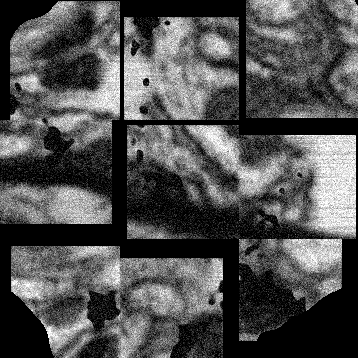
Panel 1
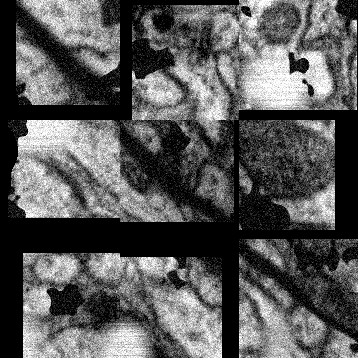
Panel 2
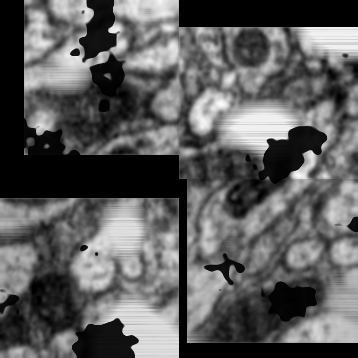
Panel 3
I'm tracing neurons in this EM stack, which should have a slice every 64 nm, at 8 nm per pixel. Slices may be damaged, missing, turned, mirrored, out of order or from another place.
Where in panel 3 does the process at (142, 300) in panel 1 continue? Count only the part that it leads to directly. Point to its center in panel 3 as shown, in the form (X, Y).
(308, 252)

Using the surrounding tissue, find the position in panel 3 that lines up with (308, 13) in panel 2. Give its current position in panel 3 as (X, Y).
(221, 44)

